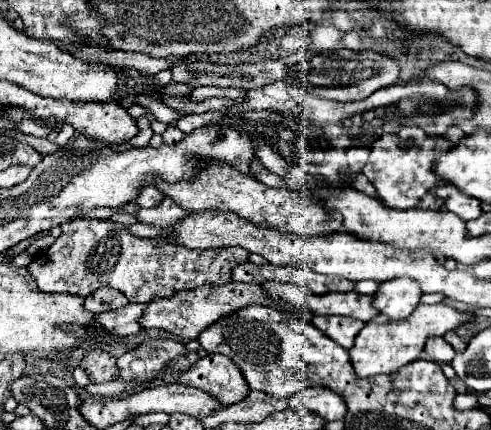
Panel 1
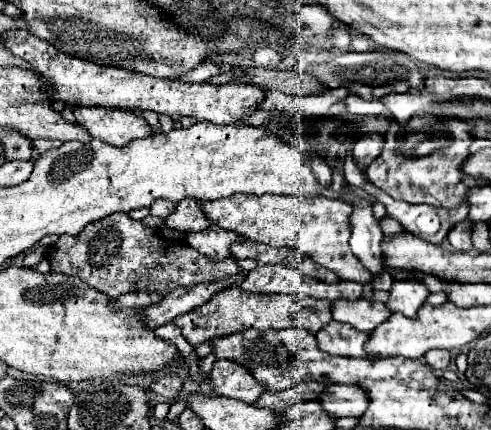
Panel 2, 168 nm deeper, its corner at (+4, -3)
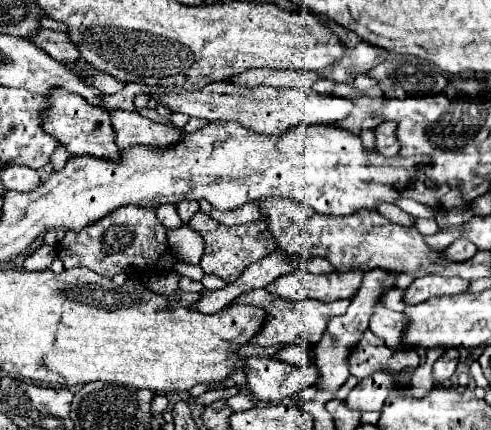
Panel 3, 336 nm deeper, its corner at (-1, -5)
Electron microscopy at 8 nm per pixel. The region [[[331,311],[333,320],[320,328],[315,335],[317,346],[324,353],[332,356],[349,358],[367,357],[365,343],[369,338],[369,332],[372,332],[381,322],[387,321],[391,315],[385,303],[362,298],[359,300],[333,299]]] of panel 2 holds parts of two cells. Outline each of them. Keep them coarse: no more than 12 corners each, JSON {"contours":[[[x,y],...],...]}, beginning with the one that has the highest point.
{"contours":[[[333,299],[337,322],[372,332],[391,315],[385,303]],[[332,320],[315,335],[324,353],[367,357],[369,333]]]}

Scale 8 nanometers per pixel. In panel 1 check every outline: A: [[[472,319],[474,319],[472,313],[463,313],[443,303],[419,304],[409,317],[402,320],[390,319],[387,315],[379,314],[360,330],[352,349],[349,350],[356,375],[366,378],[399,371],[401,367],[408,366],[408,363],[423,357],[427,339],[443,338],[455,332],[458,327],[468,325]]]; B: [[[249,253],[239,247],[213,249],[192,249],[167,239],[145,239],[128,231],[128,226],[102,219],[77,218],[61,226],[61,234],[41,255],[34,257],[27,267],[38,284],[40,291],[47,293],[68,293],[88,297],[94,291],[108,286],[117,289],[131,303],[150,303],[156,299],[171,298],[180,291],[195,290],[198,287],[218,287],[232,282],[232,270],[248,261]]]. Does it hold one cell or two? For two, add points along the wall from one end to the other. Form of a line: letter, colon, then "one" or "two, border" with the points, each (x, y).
A: one
B: one

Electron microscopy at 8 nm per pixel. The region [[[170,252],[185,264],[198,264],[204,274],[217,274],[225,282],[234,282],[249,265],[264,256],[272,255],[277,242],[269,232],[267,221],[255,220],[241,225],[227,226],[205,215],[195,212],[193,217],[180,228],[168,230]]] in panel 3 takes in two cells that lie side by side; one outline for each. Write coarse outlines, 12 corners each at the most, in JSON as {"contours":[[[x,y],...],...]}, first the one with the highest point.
{"contours":[[[198,211],[200,267],[227,283],[272,255],[264,219],[227,226]],[[183,223],[168,230],[170,252],[200,265],[203,238]]]}

